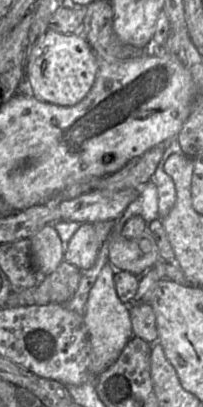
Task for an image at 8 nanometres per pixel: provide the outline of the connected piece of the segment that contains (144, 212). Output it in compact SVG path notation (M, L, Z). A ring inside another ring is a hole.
M150 180L140 188L138 197L129 204L124 214L116 221L113 233L120 234L122 226L132 216L141 216L148 224L158 219L158 192L155 183Z

